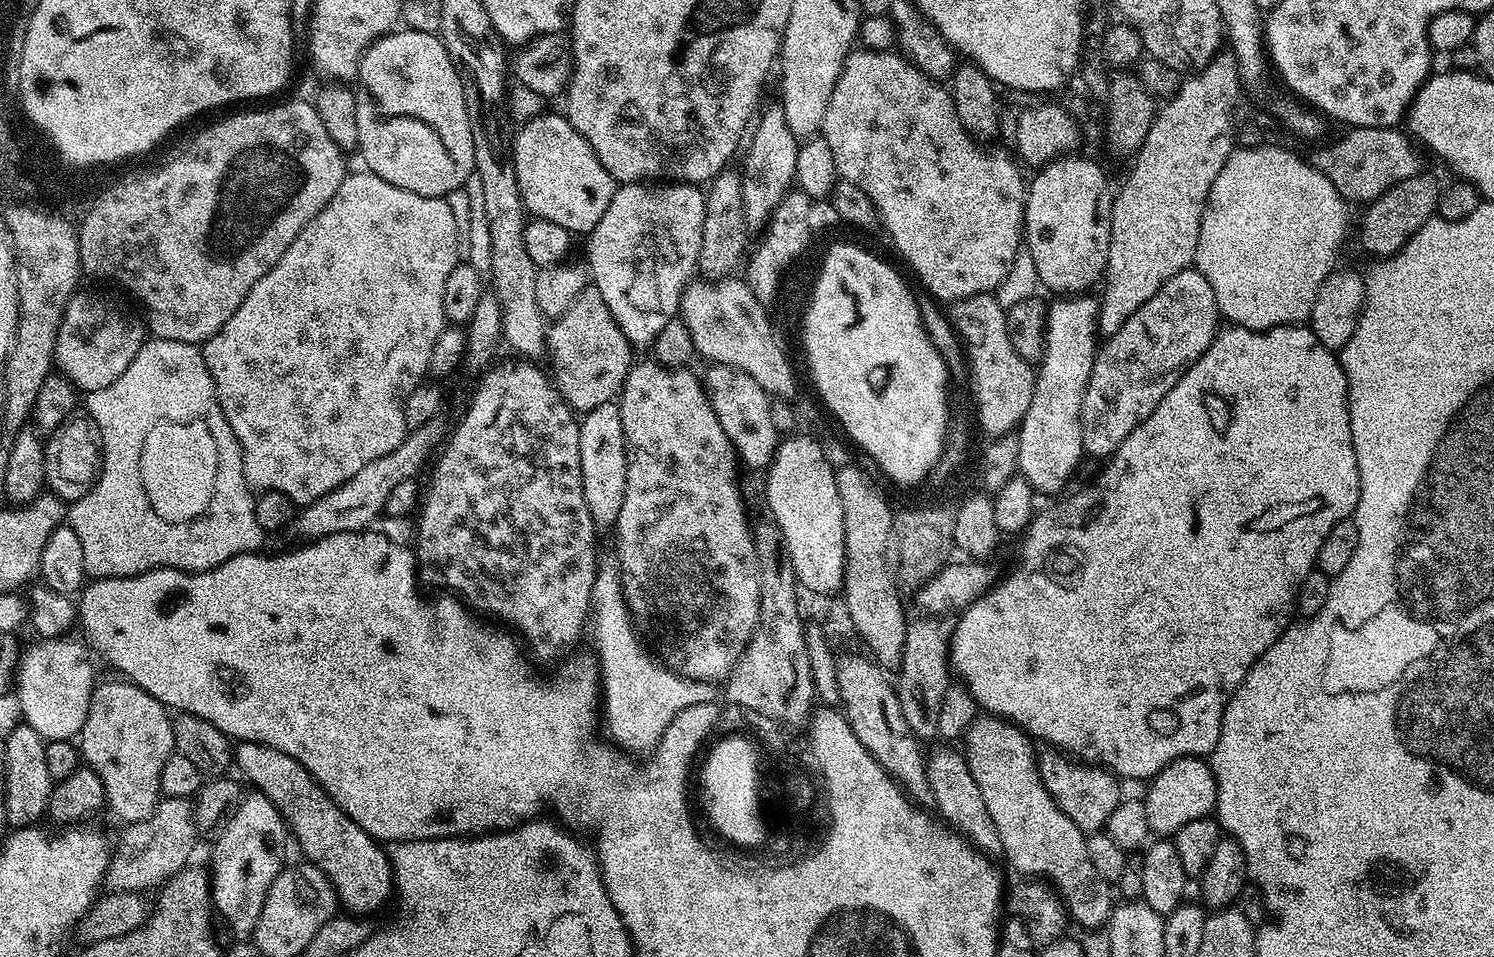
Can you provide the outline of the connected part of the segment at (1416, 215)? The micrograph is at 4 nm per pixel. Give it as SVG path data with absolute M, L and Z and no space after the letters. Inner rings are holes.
M1424 175L1402 178L1402 182L1390 186L1390 190L1386 190L1363 209L1364 217L1360 220L1360 244L1372 258L1392 256L1427 220L1437 215L1436 207L1442 184L1434 177Z

